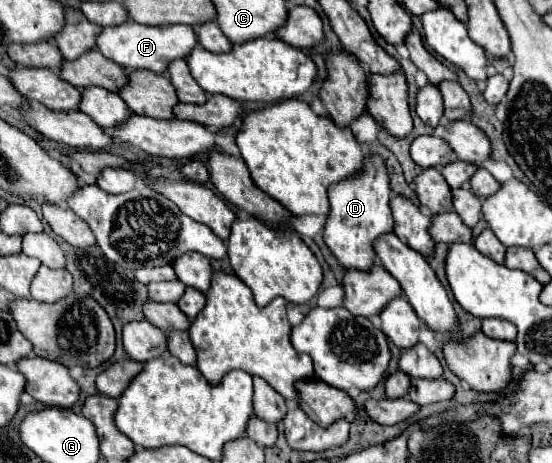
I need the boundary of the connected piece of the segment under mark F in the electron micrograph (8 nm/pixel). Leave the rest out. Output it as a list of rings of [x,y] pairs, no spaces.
[[[128,21],[124,23],[124,27],[104,27],[96,41],[98,51],[106,59],[122,65],[124,69],[132,71],[148,69],[154,73],[166,73],[168,63],[172,63],[172,59],[186,59],[196,45],[198,45],[196,31],[190,25],[150,27],[150,25],[140,25],[136,21]]]

